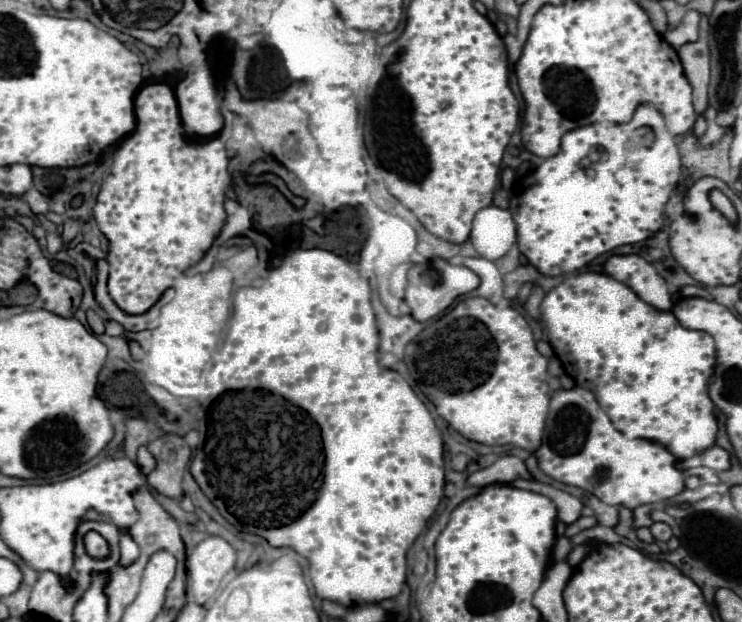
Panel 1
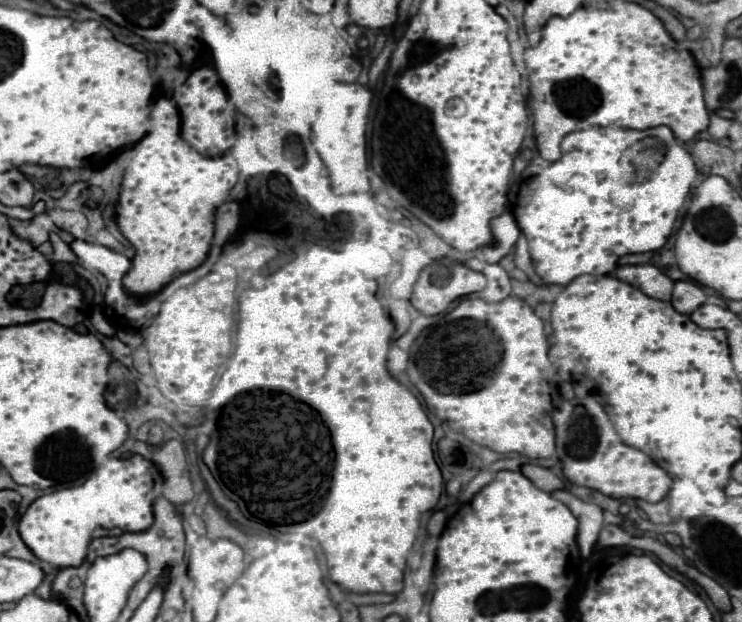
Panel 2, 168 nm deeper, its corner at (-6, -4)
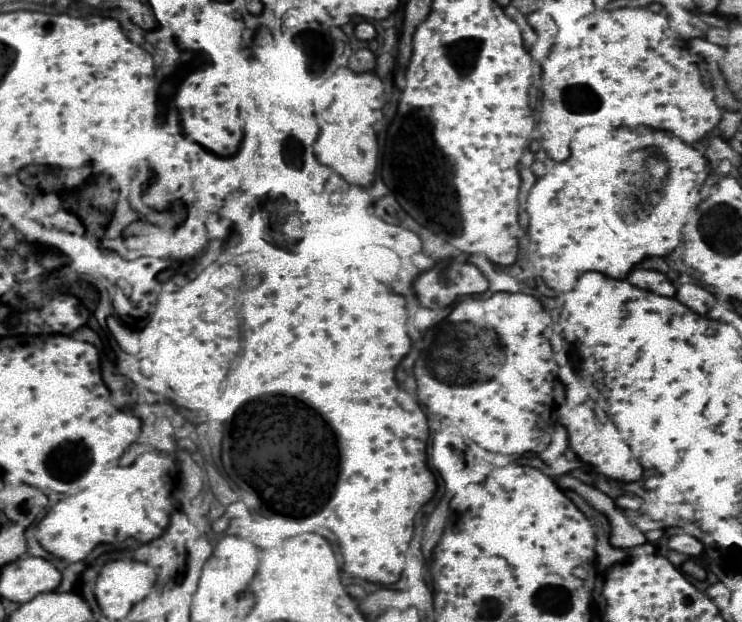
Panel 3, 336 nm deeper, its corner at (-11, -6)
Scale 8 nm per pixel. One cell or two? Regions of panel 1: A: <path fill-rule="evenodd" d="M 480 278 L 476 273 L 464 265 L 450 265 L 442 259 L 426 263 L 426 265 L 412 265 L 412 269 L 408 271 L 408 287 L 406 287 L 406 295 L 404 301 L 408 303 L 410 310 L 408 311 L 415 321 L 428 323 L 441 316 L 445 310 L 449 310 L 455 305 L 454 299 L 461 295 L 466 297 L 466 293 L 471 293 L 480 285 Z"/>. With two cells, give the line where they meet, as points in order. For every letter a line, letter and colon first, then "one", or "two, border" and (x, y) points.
A: one

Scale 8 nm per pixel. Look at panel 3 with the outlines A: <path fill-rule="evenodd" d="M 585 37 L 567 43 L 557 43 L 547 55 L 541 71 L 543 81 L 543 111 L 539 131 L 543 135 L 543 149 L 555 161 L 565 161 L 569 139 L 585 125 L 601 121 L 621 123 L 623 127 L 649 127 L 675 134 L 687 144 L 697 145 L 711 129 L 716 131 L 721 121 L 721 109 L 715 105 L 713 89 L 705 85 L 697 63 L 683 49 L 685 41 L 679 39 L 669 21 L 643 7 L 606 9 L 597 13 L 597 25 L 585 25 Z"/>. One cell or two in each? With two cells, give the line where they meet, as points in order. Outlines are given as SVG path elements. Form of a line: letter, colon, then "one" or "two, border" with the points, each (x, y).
A: one

